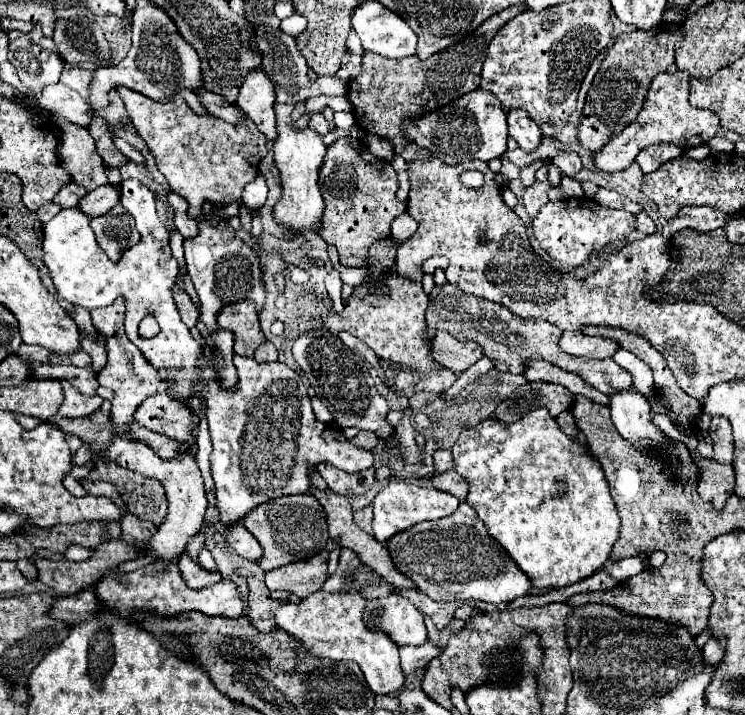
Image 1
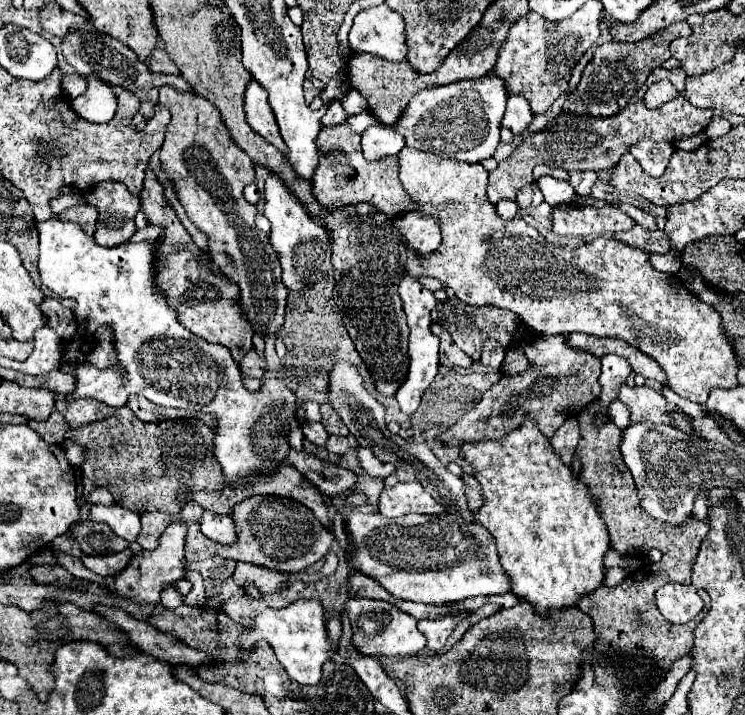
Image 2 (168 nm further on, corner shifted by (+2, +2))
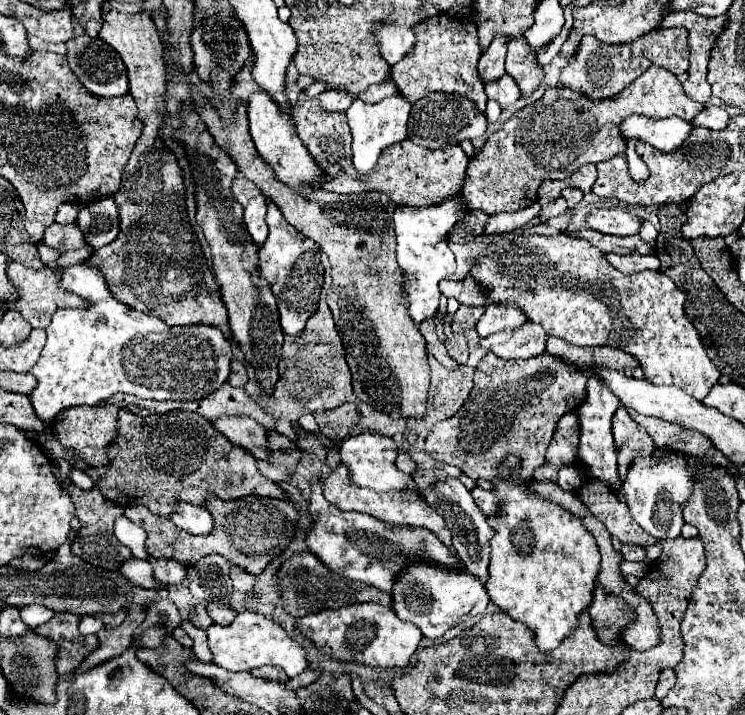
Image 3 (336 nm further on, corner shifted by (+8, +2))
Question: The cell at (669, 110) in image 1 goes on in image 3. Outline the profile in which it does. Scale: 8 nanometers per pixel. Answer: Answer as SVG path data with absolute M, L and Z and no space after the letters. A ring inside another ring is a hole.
M659 66L645 70L621 94L599 102L563 86L547 88L539 102L523 108L507 120L499 132L489 136L483 150L471 158L461 194L469 208L483 210L487 214L527 208L535 202L537 188L545 178L563 180L583 164L599 164L619 152L625 152L627 144L619 128L629 114L641 114L657 120L679 116L691 122L703 106L705 104L693 102L685 96L681 82L673 72Z

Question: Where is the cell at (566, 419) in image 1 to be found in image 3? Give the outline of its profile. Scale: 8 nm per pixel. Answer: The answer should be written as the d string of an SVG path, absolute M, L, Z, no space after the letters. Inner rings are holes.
M567 412L561 416L557 430L553 434L553 442L549 444L547 456L543 466L537 468L535 480L551 480L557 466L575 464L577 458L577 446L579 446L579 422L575 412Z

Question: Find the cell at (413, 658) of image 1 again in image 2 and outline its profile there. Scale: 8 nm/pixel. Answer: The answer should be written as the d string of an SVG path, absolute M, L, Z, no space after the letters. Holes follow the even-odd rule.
M459 610L457 614L451 614L451 616L439 616L439 618L419 620L419 622L417 622L417 628L425 634L425 638L427 638L427 648L429 648L431 652L439 652L439 650L445 646L449 634L455 630L455 626L457 626L461 620L465 620L469 614L471 614L469 610Z

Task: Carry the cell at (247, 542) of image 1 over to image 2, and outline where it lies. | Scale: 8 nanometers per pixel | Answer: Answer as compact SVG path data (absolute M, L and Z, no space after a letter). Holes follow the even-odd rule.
M205 510L201 516L199 528L207 538L211 538L215 542L221 542L221 544L235 542L235 526L229 516L221 516L221 514Z

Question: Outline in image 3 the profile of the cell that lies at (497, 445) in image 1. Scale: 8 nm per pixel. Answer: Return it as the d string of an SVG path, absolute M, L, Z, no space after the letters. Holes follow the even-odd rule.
M505 458L497 470L501 476L489 482L501 504L499 512L489 516L489 526L495 530L495 536L489 540L491 562L485 590L503 612L535 632L535 644L541 652L549 652L571 634L577 626L579 612L589 608L593 600L599 574L599 550L581 518L533 494L533 480L513 480L513 474L521 470L517 458Z

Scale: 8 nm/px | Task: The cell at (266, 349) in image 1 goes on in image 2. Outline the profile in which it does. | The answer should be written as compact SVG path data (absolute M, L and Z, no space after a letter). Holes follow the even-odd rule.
M251 350L251 352L239 362L239 366L241 366L243 376L247 376L247 378L261 378L263 372L265 372L265 358L259 356L255 350Z

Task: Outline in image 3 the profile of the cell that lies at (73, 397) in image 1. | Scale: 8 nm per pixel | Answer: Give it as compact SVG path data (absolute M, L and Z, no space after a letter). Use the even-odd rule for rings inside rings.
M103 404L103 406L73 406L69 410L61 410L57 418L53 418L53 432L57 434L57 440L61 446L67 450L77 452L77 456L89 464L89 466L101 466L107 464L107 454L105 446L113 440L115 436L115 424L117 424L117 412L119 408L113 404Z

